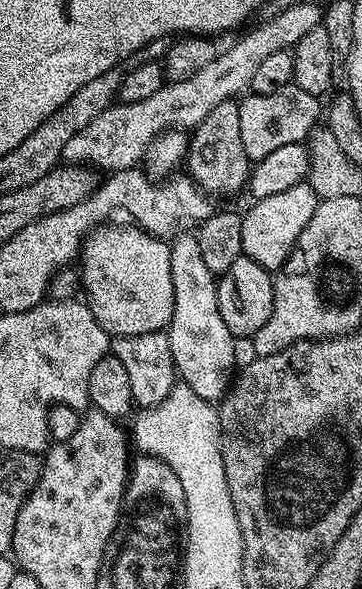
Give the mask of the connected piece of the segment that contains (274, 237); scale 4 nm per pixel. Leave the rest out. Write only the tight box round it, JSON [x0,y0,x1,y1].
[242,183,319,269]

